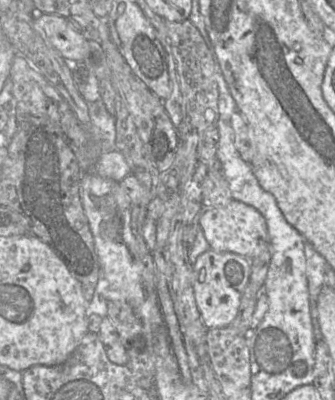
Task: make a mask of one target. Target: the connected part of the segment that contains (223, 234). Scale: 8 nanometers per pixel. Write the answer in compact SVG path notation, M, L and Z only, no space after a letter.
M232 200L224 207L204 208L199 217L199 228L202 229L210 249L216 252L234 253L251 260L269 247L265 218L252 206L237 200Z

